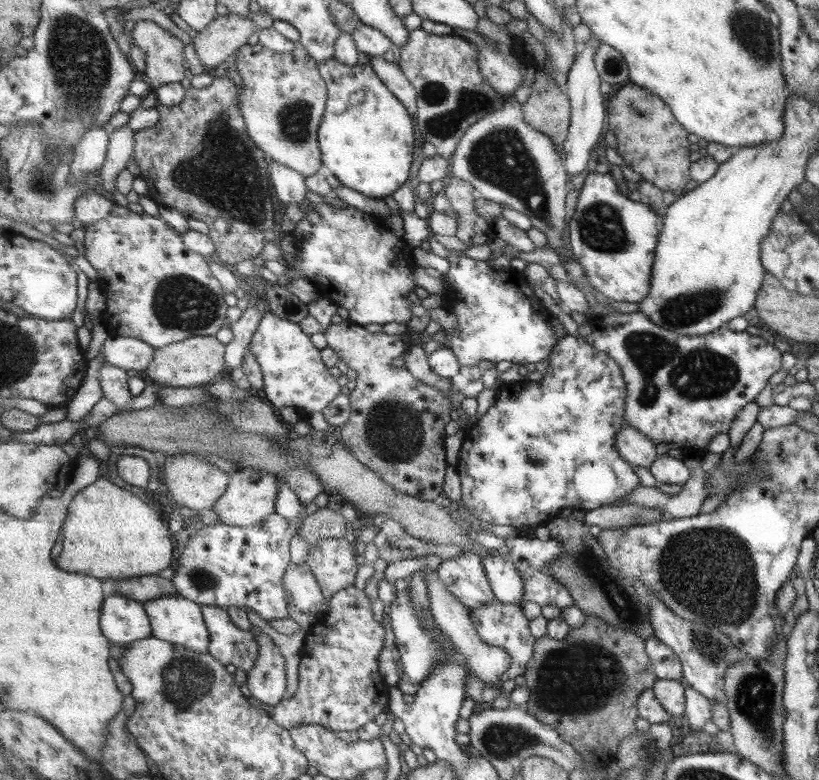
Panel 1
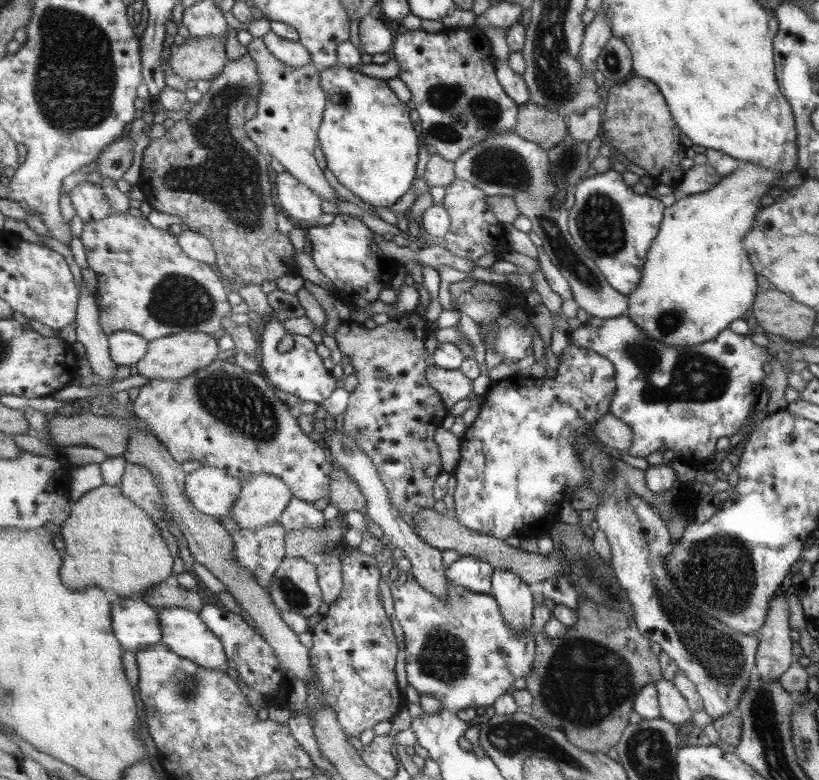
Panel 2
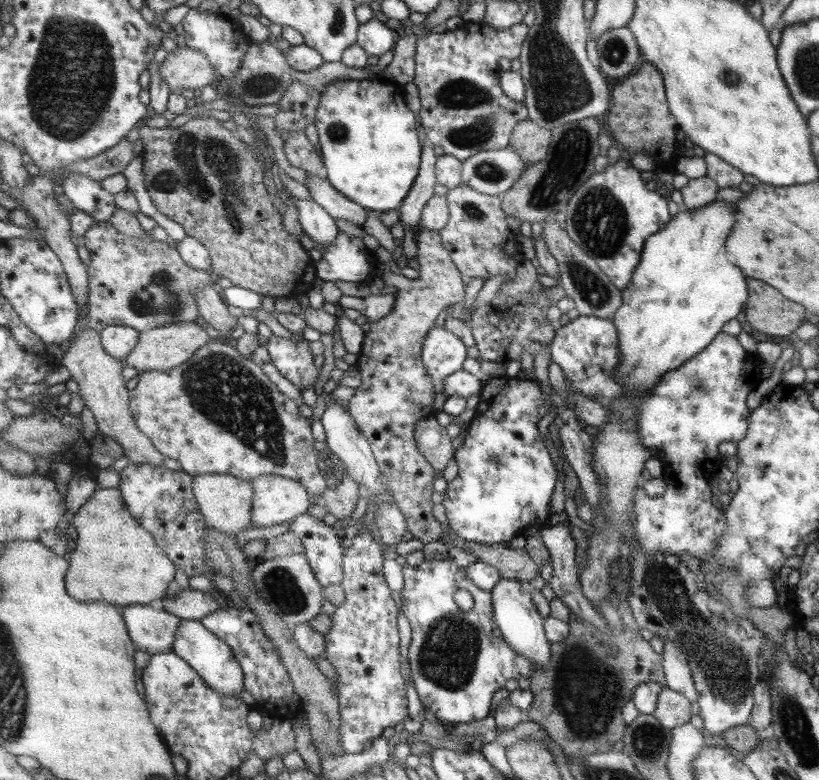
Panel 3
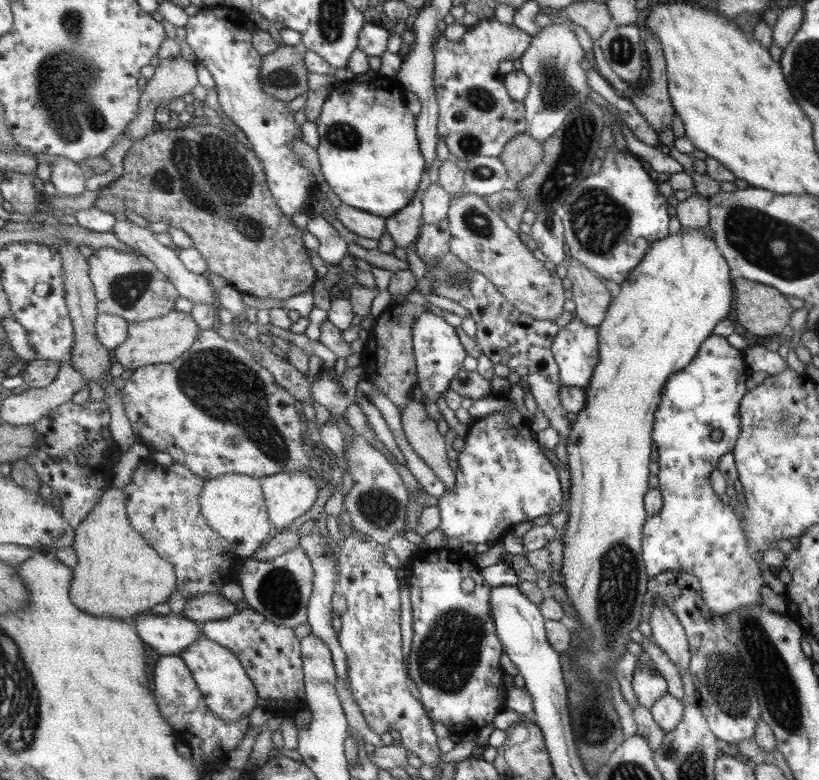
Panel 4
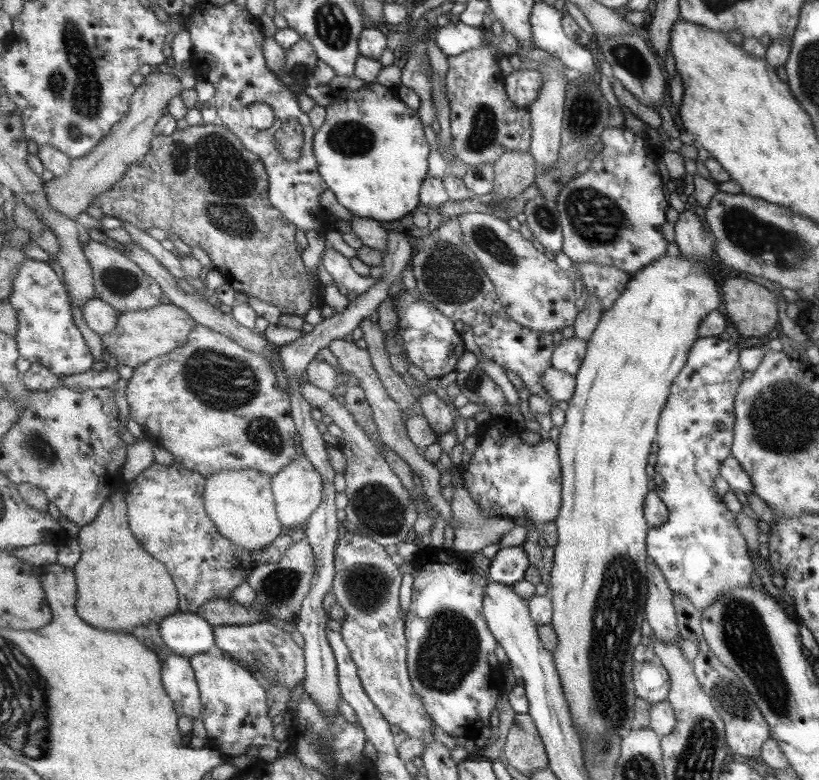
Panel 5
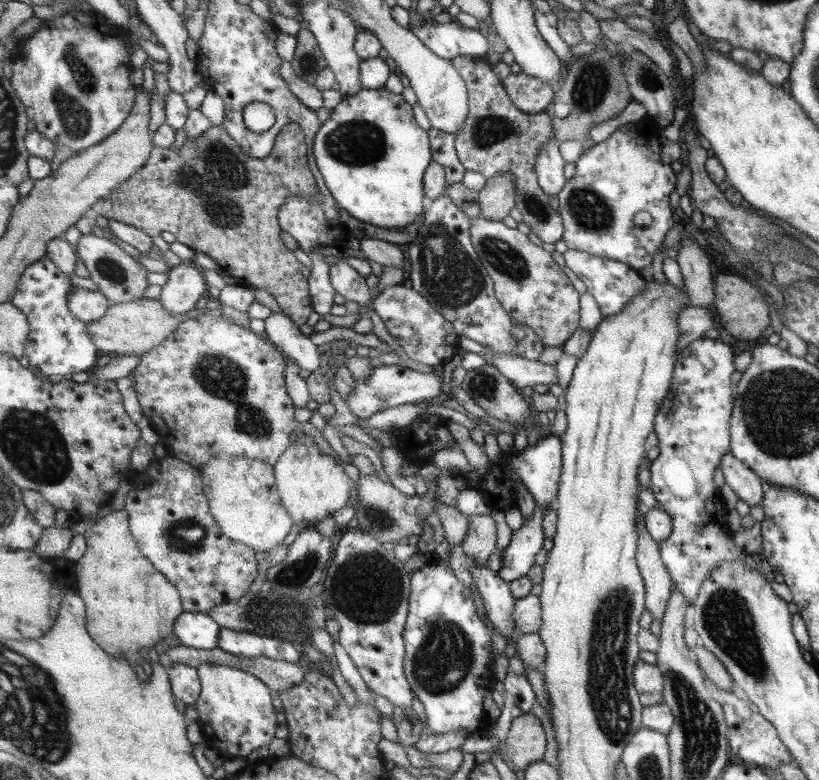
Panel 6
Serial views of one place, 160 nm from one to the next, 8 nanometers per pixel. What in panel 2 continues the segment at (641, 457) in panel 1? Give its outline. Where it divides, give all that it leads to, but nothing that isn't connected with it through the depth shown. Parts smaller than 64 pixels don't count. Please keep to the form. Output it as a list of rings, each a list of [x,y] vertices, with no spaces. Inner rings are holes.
[[[610,413],[601,417],[597,424],[593,425],[592,433],[607,450],[615,449],[620,454],[627,453],[627,449],[631,447],[631,430]]]

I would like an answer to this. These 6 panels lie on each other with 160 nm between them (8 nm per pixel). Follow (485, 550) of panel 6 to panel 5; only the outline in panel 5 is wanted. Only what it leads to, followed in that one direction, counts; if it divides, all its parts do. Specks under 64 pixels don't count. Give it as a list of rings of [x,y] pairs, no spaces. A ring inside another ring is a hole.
[[[450,481],[452,493],[449,506],[453,518],[454,552],[481,552],[485,546],[499,542],[515,526],[510,519],[484,518],[477,505],[469,498],[468,492],[457,482]]]

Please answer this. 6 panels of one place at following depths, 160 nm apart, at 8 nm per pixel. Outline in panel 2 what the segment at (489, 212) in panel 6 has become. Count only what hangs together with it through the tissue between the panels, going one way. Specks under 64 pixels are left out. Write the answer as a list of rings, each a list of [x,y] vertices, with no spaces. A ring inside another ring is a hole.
[[[527,101],[519,105],[513,132],[548,151],[564,137],[566,125],[557,114]]]

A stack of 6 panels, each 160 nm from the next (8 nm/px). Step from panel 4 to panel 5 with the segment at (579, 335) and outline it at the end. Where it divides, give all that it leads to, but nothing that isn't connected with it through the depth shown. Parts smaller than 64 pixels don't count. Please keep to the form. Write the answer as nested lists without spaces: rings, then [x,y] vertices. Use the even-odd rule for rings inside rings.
[[[575,335],[561,339],[552,352],[551,366],[555,370],[566,372],[574,377],[580,370],[580,364],[584,360],[586,351],[586,341],[577,338]]]

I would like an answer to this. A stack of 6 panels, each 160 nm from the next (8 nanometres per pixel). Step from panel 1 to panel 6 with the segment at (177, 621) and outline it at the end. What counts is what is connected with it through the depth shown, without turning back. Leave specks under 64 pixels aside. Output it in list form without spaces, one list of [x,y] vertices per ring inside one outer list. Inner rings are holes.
[[[215,663],[201,664],[198,668],[202,681],[202,693],[197,701],[198,723],[203,740],[209,746],[221,749],[222,755],[249,756],[253,750],[267,746],[275,732],[275,714],[265,682],[244,669]]]

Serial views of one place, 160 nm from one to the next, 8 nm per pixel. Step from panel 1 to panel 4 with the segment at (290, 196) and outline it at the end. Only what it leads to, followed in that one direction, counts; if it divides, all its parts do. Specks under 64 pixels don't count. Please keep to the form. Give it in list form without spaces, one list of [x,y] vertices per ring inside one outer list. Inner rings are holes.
[[[309,215],[305,230],[316,240],[317,249],[315,251],[319,258],[330,265],[338,266],[338,262],[348,252],[347,240],[341,237],[321,215]]]

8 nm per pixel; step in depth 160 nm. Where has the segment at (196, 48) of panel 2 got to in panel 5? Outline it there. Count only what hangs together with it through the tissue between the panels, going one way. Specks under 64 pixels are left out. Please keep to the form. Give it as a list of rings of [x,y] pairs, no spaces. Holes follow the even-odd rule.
[[[159,71],[149,73],[144,83],[137,87],[137,94],[133,95],[129,114],[112,128],[99,146],[82,159],[72,159],[69,174],[45,182],[45,190],[53,210],[76,220],[79,214],[86,213],[86,208],[94,204],[98,194],[107,192],[113,185],[119,183],[128,168],[139,159],[143,159],[151,150],[152,140],[157,135],[157,123],[165,116],[163,112],[168,110],[171,99],[179,96],[181,90],[183,84],[177,76]]]

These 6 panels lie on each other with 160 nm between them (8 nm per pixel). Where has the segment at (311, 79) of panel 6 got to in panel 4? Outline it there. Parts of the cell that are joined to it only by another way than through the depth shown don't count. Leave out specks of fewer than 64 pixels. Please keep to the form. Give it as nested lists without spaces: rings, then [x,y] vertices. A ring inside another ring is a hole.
[[[281,44],[274,51],[264,56],[260,81],[269,96],[288,102],[307,92],[304,49]]]

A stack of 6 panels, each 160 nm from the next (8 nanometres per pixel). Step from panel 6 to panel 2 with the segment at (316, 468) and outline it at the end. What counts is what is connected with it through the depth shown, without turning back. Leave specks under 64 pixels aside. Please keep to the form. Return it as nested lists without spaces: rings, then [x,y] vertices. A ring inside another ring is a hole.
[[[257,472],[243,479],[239,500],[230,516],[241,529],[258,529],[279,519],[292,498],[292,491],[280,478]]]

